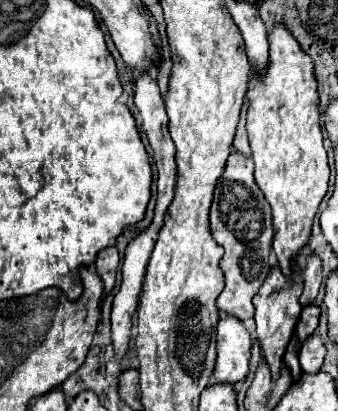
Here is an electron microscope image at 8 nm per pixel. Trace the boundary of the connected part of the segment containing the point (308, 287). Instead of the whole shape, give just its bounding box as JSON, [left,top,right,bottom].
[300,254,322,306]

